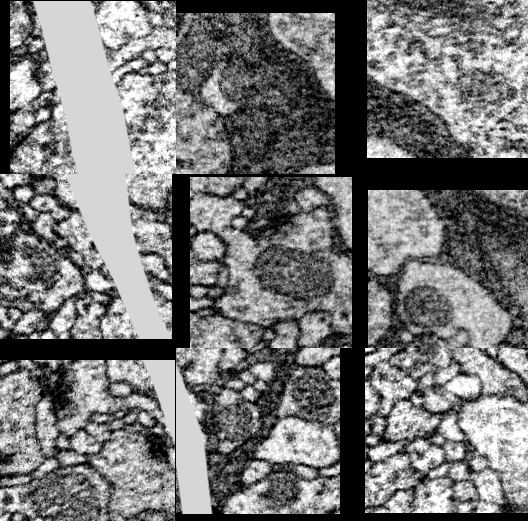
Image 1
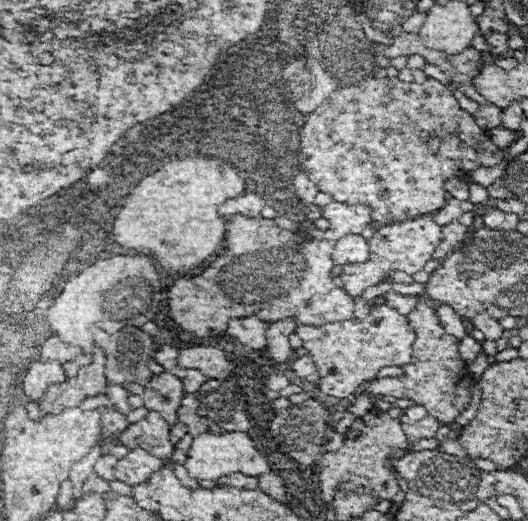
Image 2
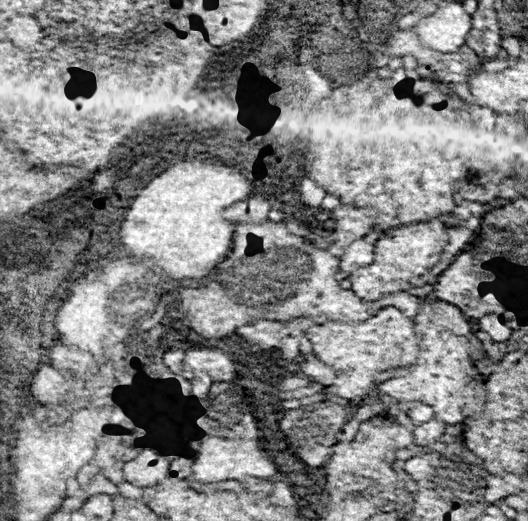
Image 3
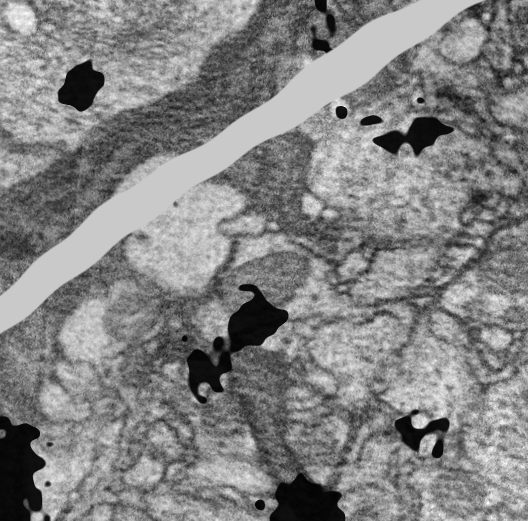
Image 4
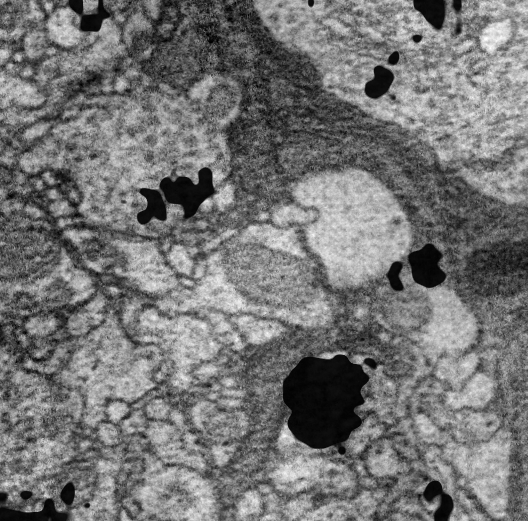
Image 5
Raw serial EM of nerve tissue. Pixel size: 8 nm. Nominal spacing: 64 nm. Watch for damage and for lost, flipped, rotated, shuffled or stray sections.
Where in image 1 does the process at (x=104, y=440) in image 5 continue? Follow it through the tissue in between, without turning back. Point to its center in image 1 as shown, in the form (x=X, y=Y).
(x=79, y=441)

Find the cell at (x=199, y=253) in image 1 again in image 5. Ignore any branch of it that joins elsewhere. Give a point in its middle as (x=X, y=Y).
(x=181, y=258)

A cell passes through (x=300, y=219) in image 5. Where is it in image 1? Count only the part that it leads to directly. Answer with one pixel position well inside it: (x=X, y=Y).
(x=310, y=198)

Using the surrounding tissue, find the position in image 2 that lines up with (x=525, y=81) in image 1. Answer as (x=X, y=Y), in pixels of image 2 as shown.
(x=32, y=101)

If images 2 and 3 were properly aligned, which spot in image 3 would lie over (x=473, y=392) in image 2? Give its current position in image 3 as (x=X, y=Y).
(x=481, y=393)

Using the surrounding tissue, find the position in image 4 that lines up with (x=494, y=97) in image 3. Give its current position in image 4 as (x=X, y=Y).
(x=513, y=114)

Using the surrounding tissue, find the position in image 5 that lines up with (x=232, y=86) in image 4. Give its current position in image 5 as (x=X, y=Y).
(x=288, y=97)

